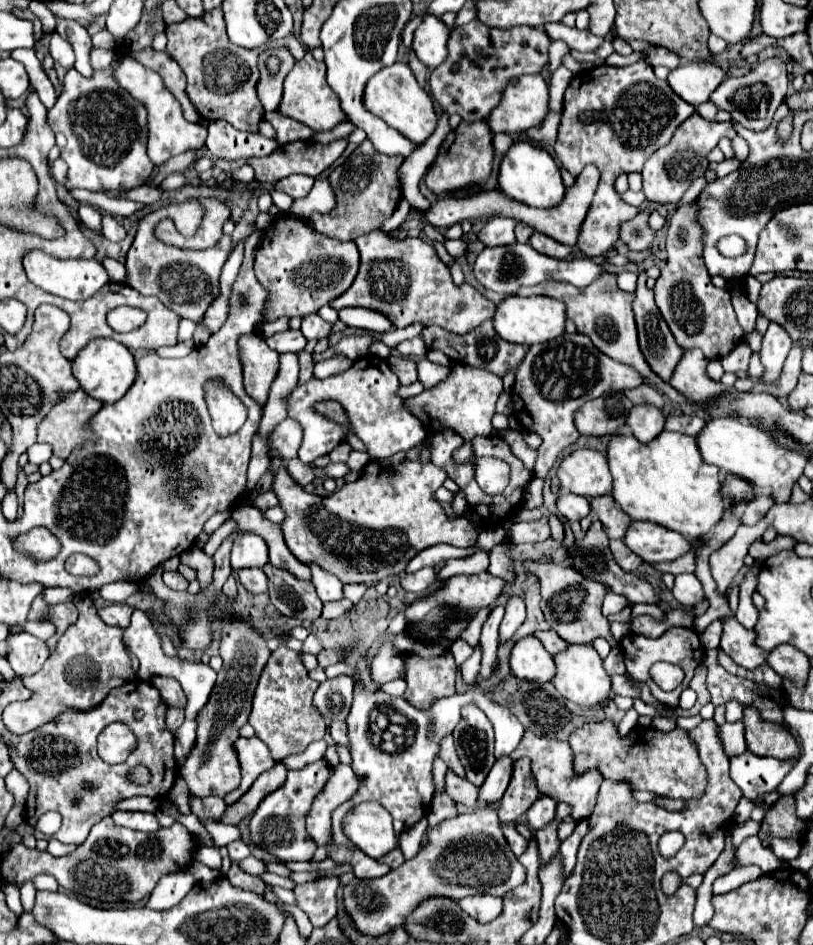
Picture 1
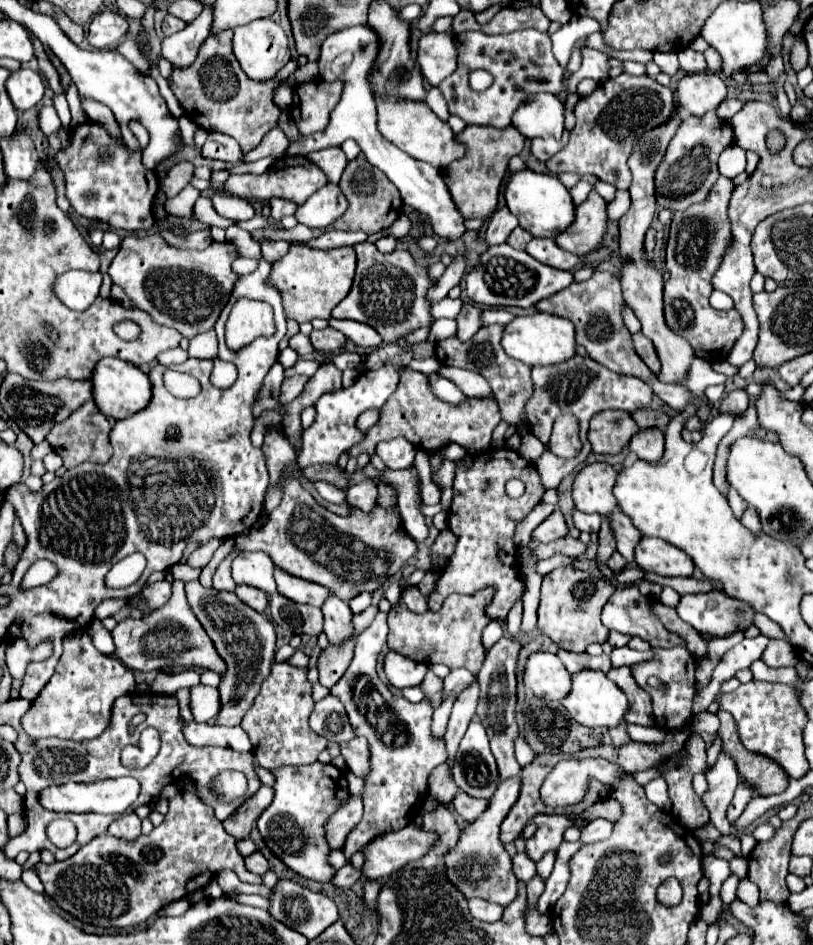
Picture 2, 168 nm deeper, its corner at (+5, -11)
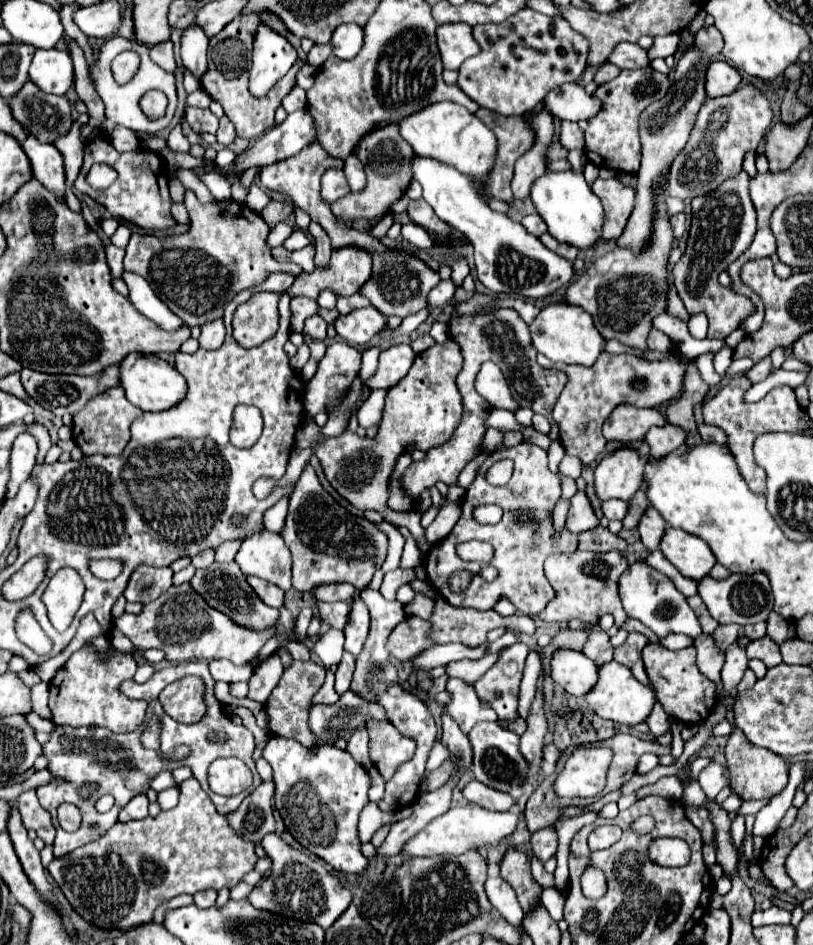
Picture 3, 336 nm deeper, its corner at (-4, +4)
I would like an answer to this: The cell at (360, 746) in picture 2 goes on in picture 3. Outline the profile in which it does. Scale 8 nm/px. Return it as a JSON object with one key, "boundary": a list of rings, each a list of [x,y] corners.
{"boundary":[[[367,721],[369,755],[379,773],[389,781],[395,769],[413,757],[415,741],[403,737],[389,721]]]}

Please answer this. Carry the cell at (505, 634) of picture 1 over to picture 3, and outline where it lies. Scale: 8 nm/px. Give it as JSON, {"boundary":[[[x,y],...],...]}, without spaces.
{"boundary":[[[525,643],[505,647],[499,655],[499,661],[473,685],[479,699],[489,703],[501,721],[513,721],[519,717],[519,685],[527,655],[529,647]]]}

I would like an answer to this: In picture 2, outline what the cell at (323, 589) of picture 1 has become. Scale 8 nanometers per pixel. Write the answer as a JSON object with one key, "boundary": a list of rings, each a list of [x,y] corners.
{"boundary":[[[330,596],[326,604],[322,606],[324,612],[324,634],[328,636],[330,644],[344,644],[352,638],[354,626],[352,626],[352,610],[348,602],[338,600],[336,596]]]}

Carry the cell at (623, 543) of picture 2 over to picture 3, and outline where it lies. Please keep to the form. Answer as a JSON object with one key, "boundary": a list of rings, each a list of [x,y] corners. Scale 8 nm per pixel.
{"boundary":[[[649,507],[647,513],[643,513],[643,517],[641,517],[639,525],[637,525],[637,531],[639,531],[641,543],[649,551],[655,551],[659,547],[663,531],[665,531],[665,521],[663,521],[663,517],[653,507]]]}

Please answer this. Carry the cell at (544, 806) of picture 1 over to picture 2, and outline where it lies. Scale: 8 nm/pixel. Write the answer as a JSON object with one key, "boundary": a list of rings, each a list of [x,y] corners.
{"boundary":[[[536,816],[534,822],[538,824],[538,830],[532,838],[526,840],[526,854],[530,860],[538,862],[546,852],[556,850],[564,838],[564,830],[568,826],[576,826],[576,820],[572,822],[566,816]]]}

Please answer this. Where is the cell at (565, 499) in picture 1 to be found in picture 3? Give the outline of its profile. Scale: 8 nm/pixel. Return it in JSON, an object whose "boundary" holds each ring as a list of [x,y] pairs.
{"boundary":[[[611,499],[611,501],[601,501],[601,511],[607,519],[623,519],[627,513],[627,503],[619,501],[619,499]]]}

